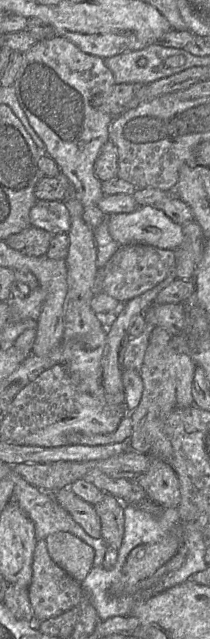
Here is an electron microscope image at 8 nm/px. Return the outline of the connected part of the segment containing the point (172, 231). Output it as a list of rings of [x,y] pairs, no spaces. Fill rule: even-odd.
[[[153,205],[138,207],[131,213],[109,216],[109,233],[120,247],[130,244],[147,244],[161,249],[176,250],[184,240],[183,226],[173,222],[162,210]]]

